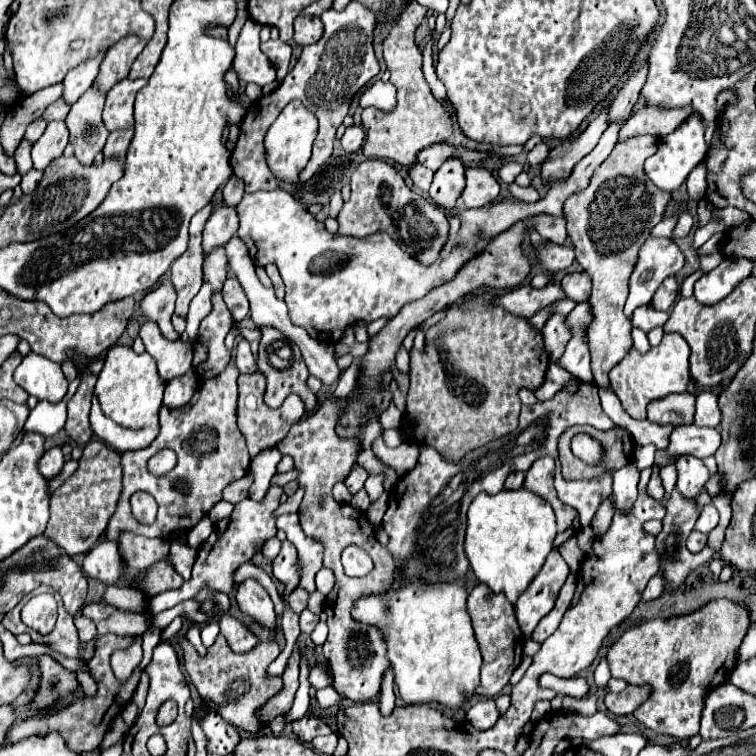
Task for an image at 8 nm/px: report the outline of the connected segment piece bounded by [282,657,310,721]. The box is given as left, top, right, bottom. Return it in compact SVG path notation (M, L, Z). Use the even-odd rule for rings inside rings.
M306 657L300 659L300 687L296 691L296 697L294 697L294 703L290 707L288 713L284 713L282 717L286 721L294 721L294 719L300 719L302 715L306 715L308 711L308 705L310 705L310 683L308 683L308 675L310 675L310 667L308 667L308 661Z

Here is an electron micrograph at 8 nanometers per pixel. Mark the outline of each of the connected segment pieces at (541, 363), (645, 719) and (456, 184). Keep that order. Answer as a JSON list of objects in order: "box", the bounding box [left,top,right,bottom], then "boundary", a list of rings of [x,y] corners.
[{"box":[406,293,548,463],"boundary":[[[484,293],[476,299],[470,299],[466,305],[462,307],[450,307],[446,317],[440,319],[436,325],[432,325],[428,331],[426,331],[426,349],[420,353],[416,349],[410,351],[410,389],[408,389],[408,397],[406,397],[406,419],[414,419],[418,421],[418,425],[414,429],[410,429],[406,435],[406,441],[416,441],[416,443],[426,443],[426,445],[432,445],[446,461],[450,463],[458,463],[464,459],[464,455],[468,455],[470,451],[474,449],[480,449],[484,447],[486,443],[494,441],[494,439],[500,439],[508,433],[512,433],[518,425],[518,413],[520,413],[520,399],[516,395],[516,391],[520,387],[528,387],[528,389],[536,389],[540,387],[540,383],[544,381],[544,373],[546,373],[546,367],[548,367],[548,357],[546,357],[546,351],[544,351],[544,343],[542,343],[542,333],[532,329],[528,325],[528,321],[524,317],[516,317],[508,311],[504,311],[502,307],[486,307],[488,301],[490,301],[490,293]]]},{"box":[606,599,750,739],"boundary":[[[716,599],[706,603],[702,609],[678,617],[670,623],[670,619],[652,619],[648,623],[642,623],[630,631],[626,631],[608,651],[606,659],[612,671],[612,677],[620,677],[632,685],[648,683],[652,687],[650,699],[640,705],[634,711],[634,717],[642,721],[648,729],[654,729],[656,733],[672,735],[676,739],[688,739],[692,735],[698,735],[700,727],[700,711],[704,707],[704,697],[708,689],[714,689],[716,685],[724,683],[730,675],[730,671],[736,665],[736,649],[742,643],[746,631],[750,625],[748,611],[732,601],[732,599]]]},{"box":[428,157,464,209],"boundary":[[[450,157],[442,163],[442,167],[434,173],[432,187],[428,191],[430,199],[444,209],[454,209],[456,201],[464,189],[464,165],[460,159]]]}]

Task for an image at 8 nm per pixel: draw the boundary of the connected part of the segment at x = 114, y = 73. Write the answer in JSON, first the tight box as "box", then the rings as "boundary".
{"box":[92,37,144,93],"boundary":[[[124,37],[124,41],[112,45],[112,49],[108,49],[106,57],[100,63],[92,87],[96,87],[96,91],[100,89],[100,93],[108,93],[118,81],[128,75],[134,59],[140,55],[144,45],[144,41],[136,41],[134,37]]]}

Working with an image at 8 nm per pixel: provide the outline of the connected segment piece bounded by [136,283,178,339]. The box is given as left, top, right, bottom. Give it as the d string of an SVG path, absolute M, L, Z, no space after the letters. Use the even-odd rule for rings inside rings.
M162 283L138 299L136 309L142 309L142 317L154 321L166 339L178 339L178 333L170 323L174 315L174 301L176 291L172 289L172 283Z

